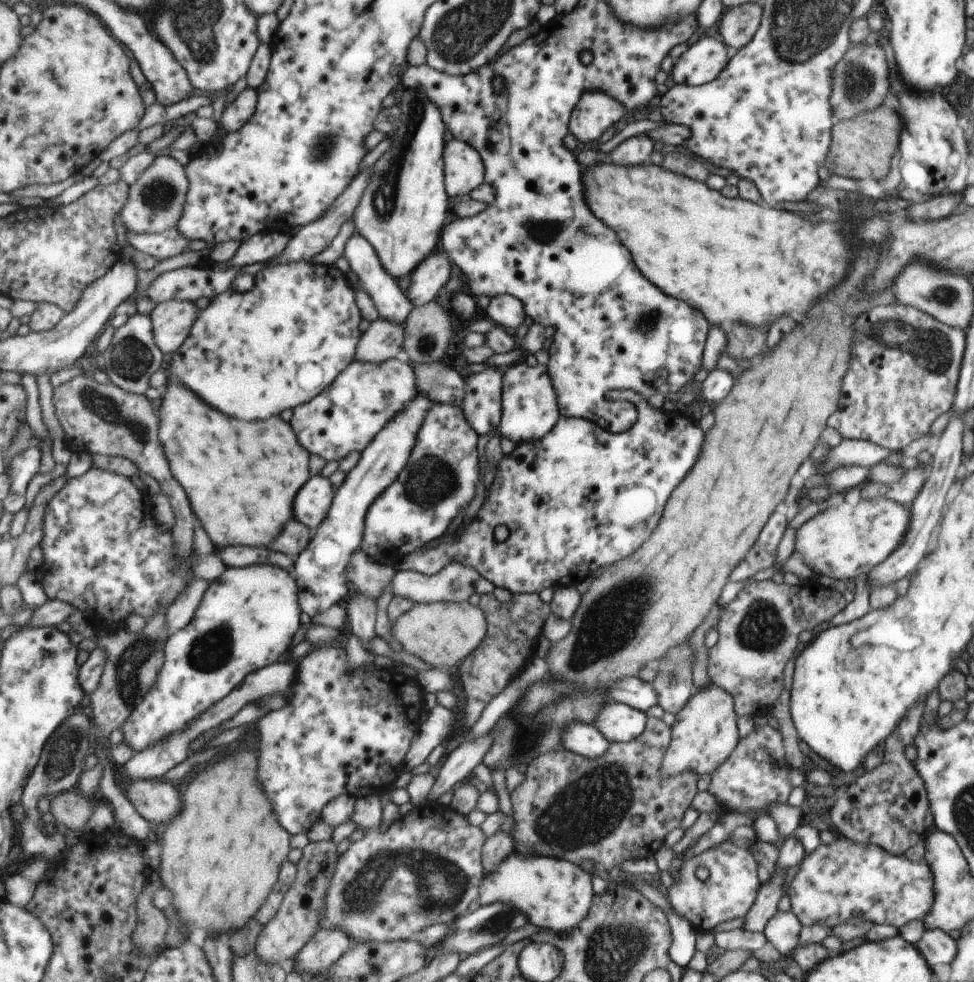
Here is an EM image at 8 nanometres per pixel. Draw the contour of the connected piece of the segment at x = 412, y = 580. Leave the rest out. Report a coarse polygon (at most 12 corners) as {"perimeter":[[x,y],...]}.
{"perimeter":[[453,560],[435,575],[398,571],[396,596],[414,604],[467,601],[479,576]]}

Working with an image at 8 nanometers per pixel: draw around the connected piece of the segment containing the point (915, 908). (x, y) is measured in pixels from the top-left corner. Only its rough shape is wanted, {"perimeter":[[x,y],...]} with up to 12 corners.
{"perimeter":[[843,836],[802,858],[801,926],[897,929],[935,900],[925,860]]}

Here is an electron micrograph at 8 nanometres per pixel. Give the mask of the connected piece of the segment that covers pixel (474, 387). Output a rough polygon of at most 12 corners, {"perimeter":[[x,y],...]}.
{"perimeter":[[505,372],[464,379],[459,407],[478,435],[497,430]]}

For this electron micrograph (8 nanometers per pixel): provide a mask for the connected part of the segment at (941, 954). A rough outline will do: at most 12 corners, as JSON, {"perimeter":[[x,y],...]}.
{"perimeter":[[923,929],[915,943],[929,964],[950,964],[954,935]]}

